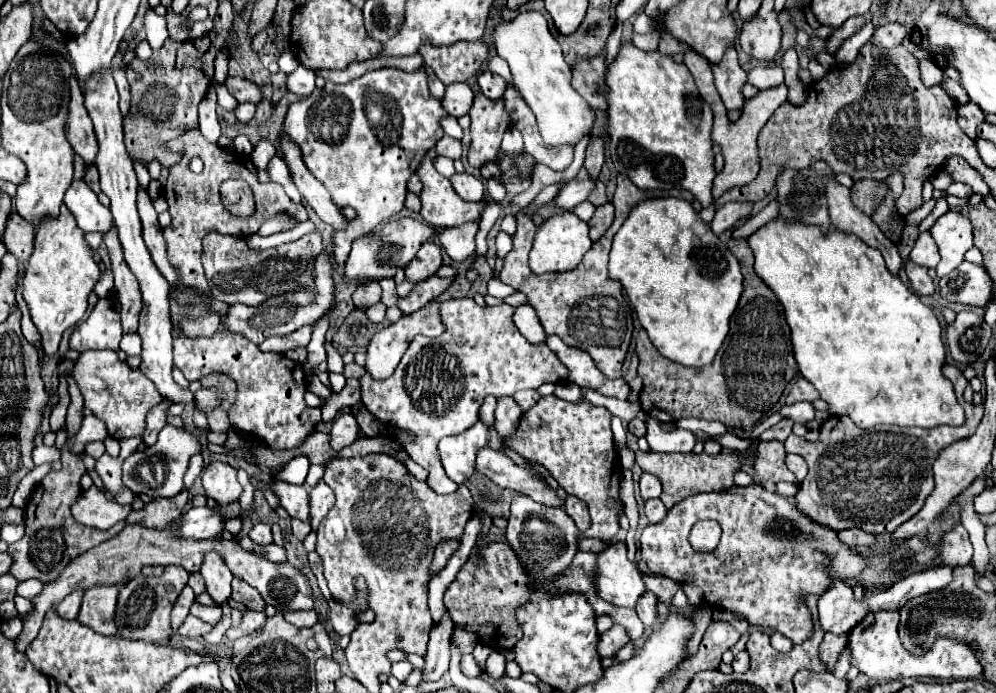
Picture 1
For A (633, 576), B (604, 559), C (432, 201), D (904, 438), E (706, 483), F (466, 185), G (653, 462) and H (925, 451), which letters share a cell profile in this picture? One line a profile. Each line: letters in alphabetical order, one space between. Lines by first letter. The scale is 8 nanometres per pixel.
A B
C
D H
E G
F

